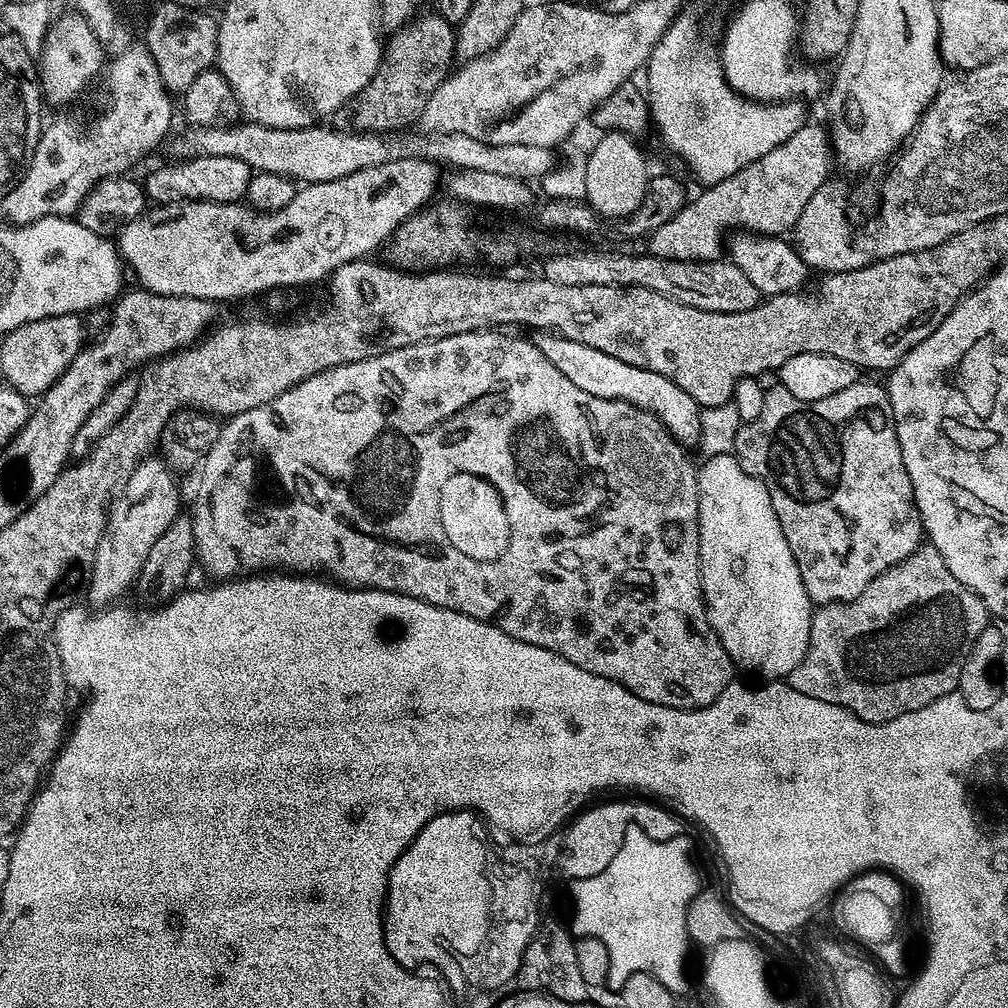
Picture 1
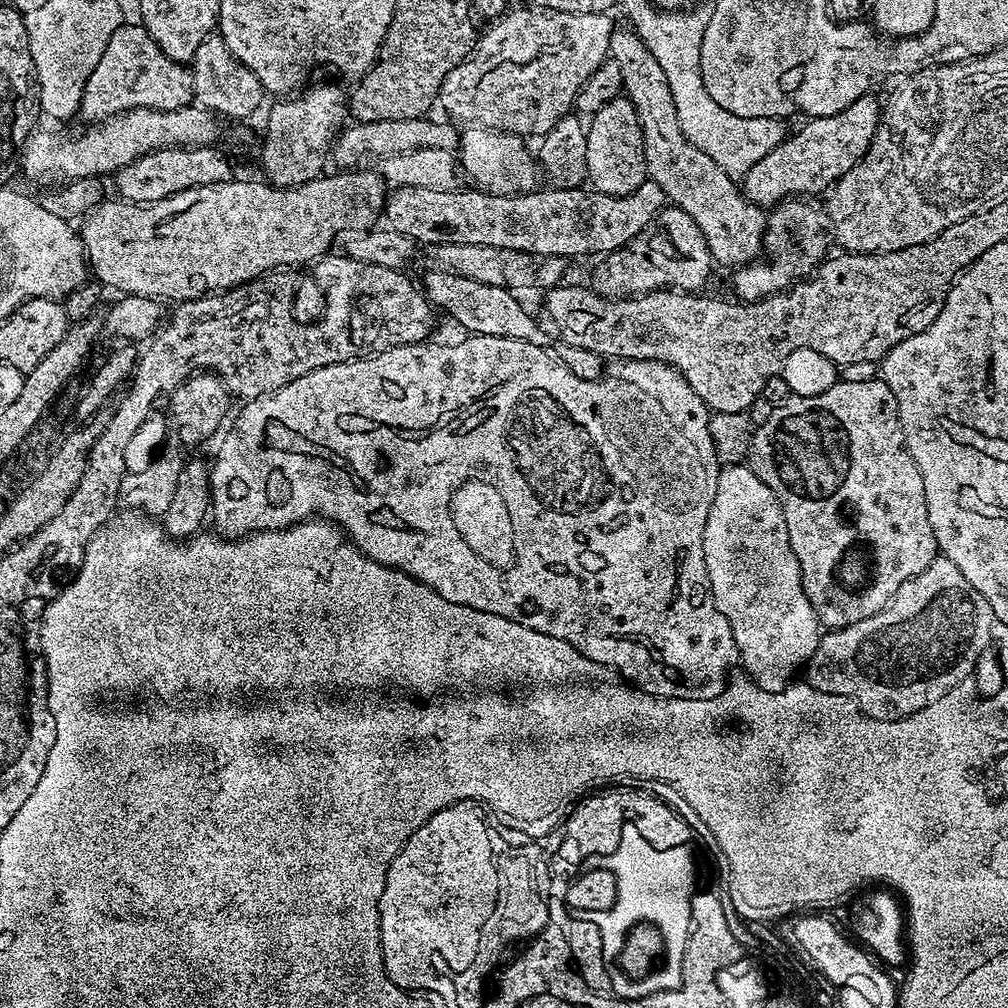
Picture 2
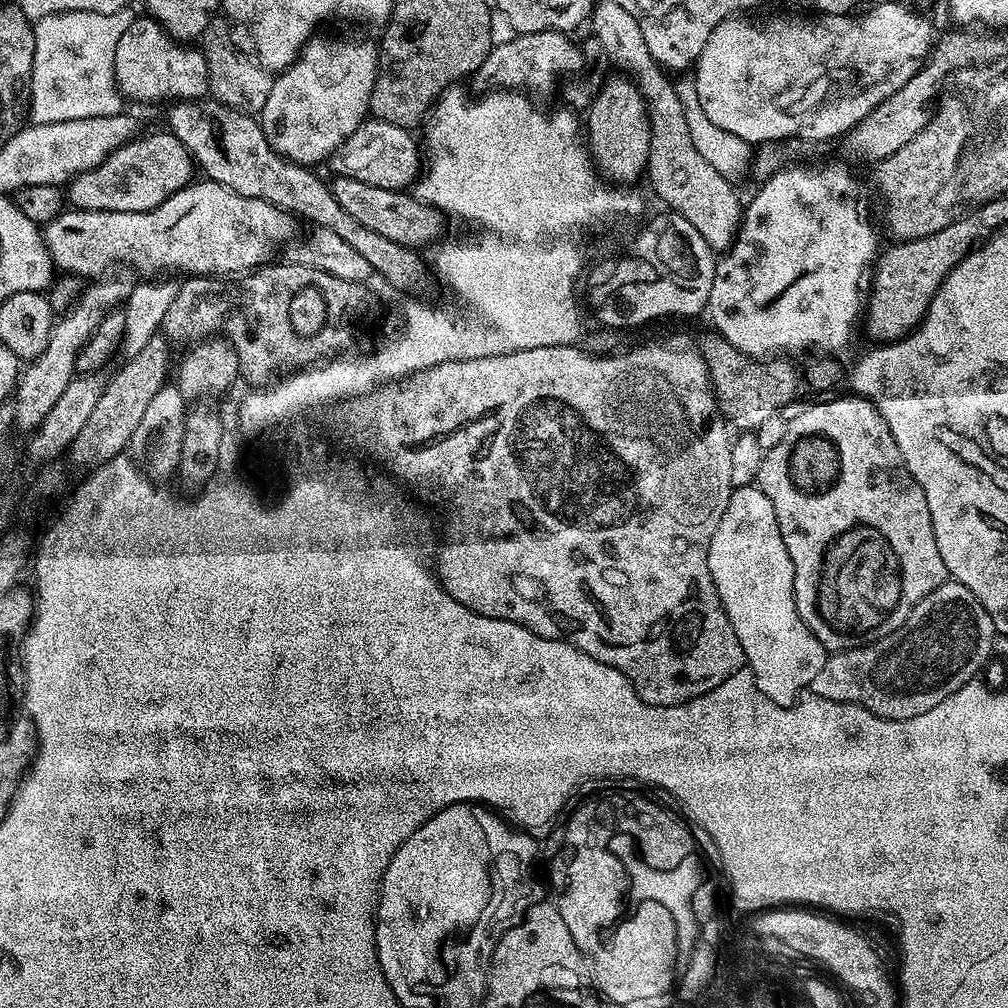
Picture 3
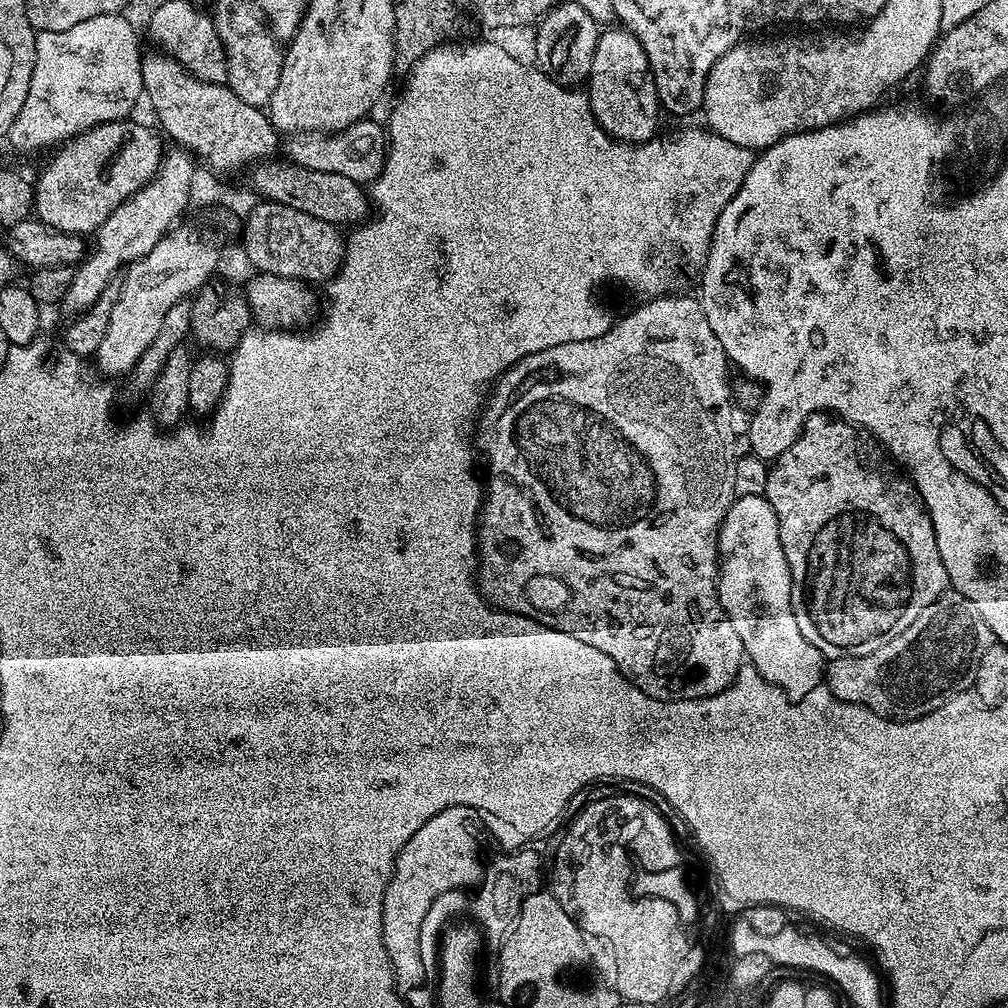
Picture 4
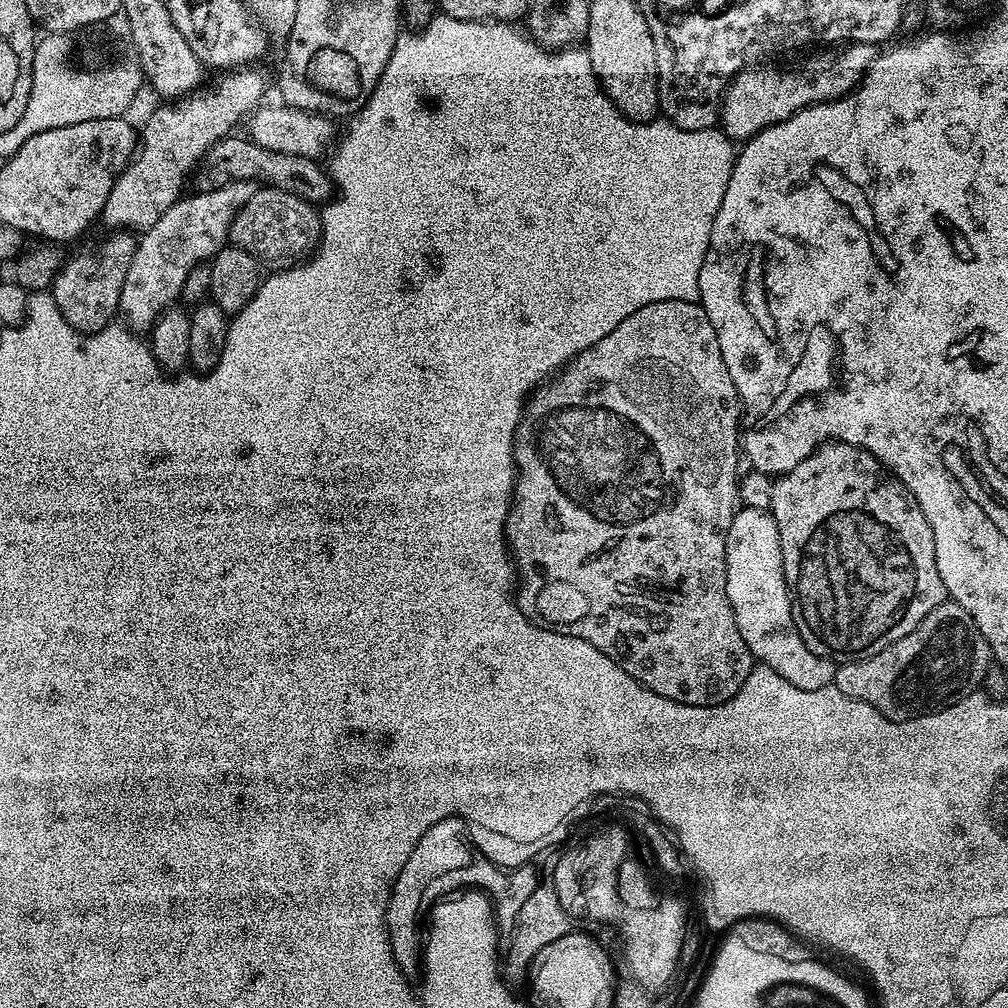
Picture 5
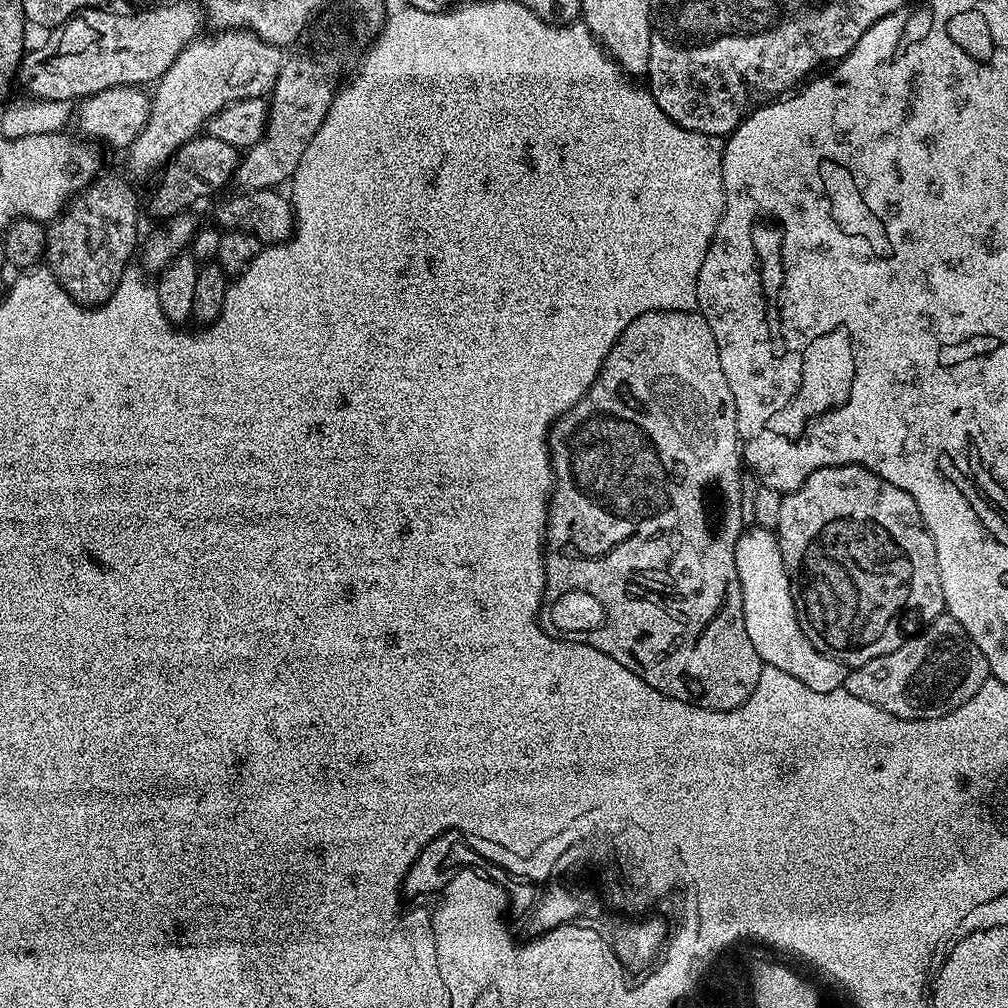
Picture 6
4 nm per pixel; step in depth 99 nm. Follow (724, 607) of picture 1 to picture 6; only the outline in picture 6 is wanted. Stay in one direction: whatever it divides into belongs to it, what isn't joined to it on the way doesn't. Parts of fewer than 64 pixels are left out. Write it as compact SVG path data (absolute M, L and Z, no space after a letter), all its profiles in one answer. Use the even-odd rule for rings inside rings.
M752 526L741 532L734 550L734 562L742 588L742 614L746 618L746 634L750 634L754 650L758 650L758 658L764 664L798 678L798 682L806 682L806 686L810 686L810 690L818 690L818 694L841 691L846 675L845 665L833 656L819 652L810 638L806 638L796 617L790 578L784 569L775 531Z

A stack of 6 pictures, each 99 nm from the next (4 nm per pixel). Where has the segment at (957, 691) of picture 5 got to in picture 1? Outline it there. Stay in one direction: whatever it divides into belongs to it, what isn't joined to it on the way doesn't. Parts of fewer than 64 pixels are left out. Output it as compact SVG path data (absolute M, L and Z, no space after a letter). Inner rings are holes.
M924 542L914 550L914 554L907 556L902 563L895 564L893 568L887 568L878 578L874 578L874 582L870 582L870 586L858 598L841 604L822 604L813 611L808 649L802 662L798 662L798 666L794 666L792 673L786 677L786 682L791 688L799 690L801 694L807 694L810 698L822 698L822 702L834 702L838 706L848 708L858 718L871 724L890 722L902 714L913 712L922 706L930 706L930 702L957 691L963 663L966 662L971 647L977 641L978 634L982 633L983 628L989 623L990 613L982 602L982 598L978 598L978 594L974 594L966 586L962 586L962 582L958 582L958 578L954 578L954 574L950 574L942 554L938 554L938 550L933 548L931 543Z

